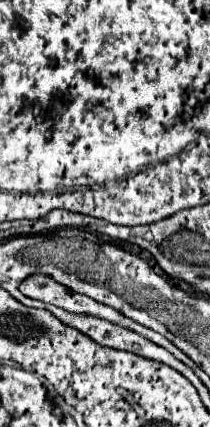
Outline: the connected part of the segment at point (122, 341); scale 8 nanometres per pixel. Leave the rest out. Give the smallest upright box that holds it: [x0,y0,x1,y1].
[51,308,165,362]

